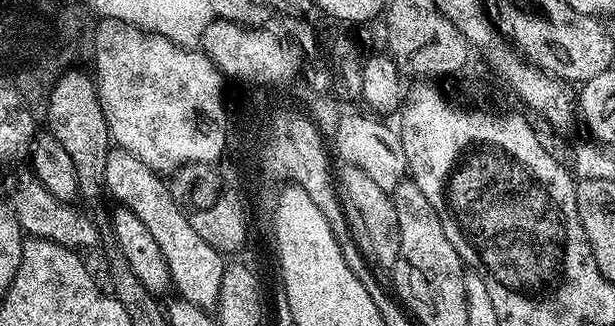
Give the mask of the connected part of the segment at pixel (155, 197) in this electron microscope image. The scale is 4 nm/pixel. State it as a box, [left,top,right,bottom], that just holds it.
[104,147,226,309]

